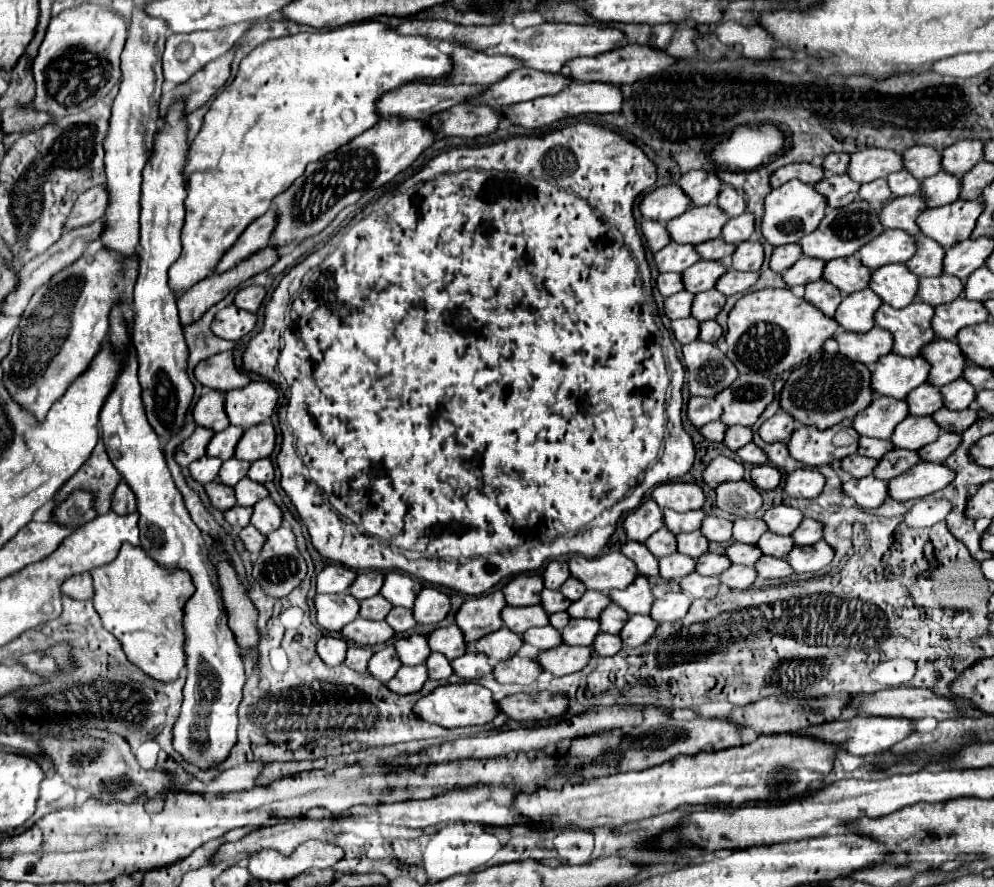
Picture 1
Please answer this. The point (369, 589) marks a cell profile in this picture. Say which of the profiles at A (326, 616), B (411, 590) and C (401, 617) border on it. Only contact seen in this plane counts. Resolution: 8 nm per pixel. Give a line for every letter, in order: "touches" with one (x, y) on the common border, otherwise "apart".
A: touches (352, 595)
B: touches (382, 582)
C: apart

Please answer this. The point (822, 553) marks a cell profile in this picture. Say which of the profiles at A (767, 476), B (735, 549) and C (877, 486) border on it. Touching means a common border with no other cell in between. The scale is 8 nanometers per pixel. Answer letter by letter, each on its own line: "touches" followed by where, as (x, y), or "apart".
A: apart
B: apart
C: apart

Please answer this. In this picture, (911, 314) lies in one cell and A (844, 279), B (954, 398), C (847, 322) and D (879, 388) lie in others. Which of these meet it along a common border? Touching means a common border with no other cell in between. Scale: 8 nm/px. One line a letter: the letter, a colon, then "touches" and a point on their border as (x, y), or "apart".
A: apart
B: apart
C: touches (874, 313)
D: touches (903, 355)

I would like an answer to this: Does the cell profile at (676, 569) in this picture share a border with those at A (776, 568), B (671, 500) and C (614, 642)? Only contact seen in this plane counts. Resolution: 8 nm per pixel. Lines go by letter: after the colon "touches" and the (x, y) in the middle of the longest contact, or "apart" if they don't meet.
A: apart
B: apart
C: apart

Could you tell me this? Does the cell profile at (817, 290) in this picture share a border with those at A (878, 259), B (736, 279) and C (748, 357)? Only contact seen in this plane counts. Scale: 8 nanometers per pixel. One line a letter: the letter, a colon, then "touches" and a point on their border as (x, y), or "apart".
A: apart
B: apart
C: touches (816, 308)

